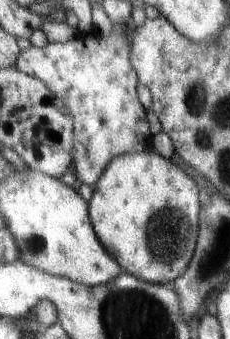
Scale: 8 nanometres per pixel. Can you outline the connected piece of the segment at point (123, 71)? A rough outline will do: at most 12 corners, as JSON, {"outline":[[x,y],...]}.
{"outline":[[131,32],[22,50],[75,117],[74,172],[95,188],[149,146]]}

